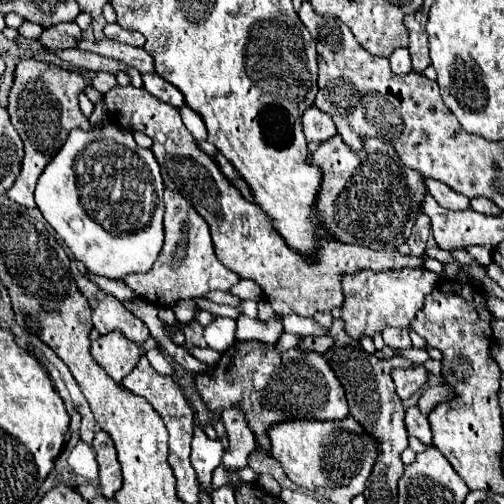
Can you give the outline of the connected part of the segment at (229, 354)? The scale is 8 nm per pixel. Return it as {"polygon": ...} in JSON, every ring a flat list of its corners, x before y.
{"polygon":[[239,342,233,344,227,352,223,352,221,360,211,368,211,376,195,376,197,378,197,388,203,400,211,410,223,410,229,406,243,408,247,412,247,422,253,434,257,436,257,444,267,450,267,428,275,424,275,420,295,420,295,418,315,418,315,420,341,420,349,416,347,408,347,398,343,392,343,386,339,384,335,372,331,372,329,364,323,362,321,354,317,352,301,352,297,348,287,350,285,354,277,354,273,344,265,342]]}

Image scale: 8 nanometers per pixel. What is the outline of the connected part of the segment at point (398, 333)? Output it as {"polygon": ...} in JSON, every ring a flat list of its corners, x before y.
{"polygon":[[387,328,387,332,383,332,383,340,387,346,393,348,411,348,411,338,409,338,409,330,397,330,397,328]]}

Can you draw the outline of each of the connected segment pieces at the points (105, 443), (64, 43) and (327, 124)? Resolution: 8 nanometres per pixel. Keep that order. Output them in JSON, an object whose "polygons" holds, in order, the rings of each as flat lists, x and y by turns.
{"polygons":[[[95,432,93,448,99,462,101,492,105,498,113,498,113,494,121,488,121,468,117,466,117,456,111,438,105,432]],[[75,22,57,24,39,36,41,44,47,44,47,48,75,48,81,40,81,28]],[[315,106,303,114,303,130,305,130,305,136,309,142,323,142,337,134,337,128,335,128,331,116,321,112]]]}

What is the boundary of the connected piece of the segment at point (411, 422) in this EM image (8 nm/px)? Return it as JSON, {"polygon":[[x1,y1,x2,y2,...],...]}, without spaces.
{"polygon":[[413,406,405,412,405,426,407,426,407,432,417,436,423,444,433,442,433,432,431,432,429,418,417,406]]}

